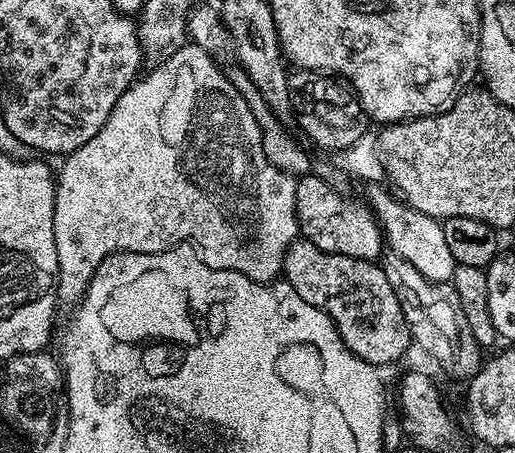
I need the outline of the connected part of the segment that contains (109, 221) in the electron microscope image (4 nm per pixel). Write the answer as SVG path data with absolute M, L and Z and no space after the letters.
M186 42L177 49L176 52L172 52L164 60L160 61L156 65L157 68L154 72L149 73L147 76L142 75L140 79L129 85L129 89L119 98L119 102L115 102L115 106L111 110L111 114L107 118L107 122L99 130L99 134L95 134L95 138L91 138L91 142L83 142L83 146L79 146L79 150L68 153L60 161L61 172L56 173L55 187L57 193L55 194L55 210L53 211L53 229L55 230L55 254L57 255L57 298L62 305L70 304L70 306L76 306L80 304L81 299L85 296L87 286L91 282L91 278L95 274L95 270L108 258L114 256L117 252L166 252L169 248L175 248L179 244L192 241L194 245L199 249L201 253L201 261L207 266L211 266L215 270L231 270L232 272L238 272L243 274L247 278L251 278L255 282L260 284L267 284L276 281L278 277L282 275L285 267L285 255L287 250L293 244L294 240L298 239L299 229L297 227L297 215L295 214L295 190L297 189L297 180L293 176L284 172L283 170L272 165L268 160L266 154L264 154L263 146L261 145L261 130L259 123L255 120L254 115L247 102L244 100L244 95L239 94L235 90L235 86L229 81L226 73L223 71L222 65L216 64L217 60L205 49L201 48L197 44L192 42Z

